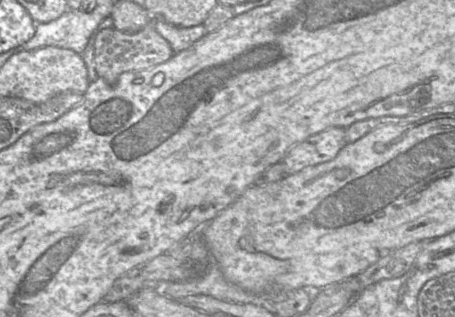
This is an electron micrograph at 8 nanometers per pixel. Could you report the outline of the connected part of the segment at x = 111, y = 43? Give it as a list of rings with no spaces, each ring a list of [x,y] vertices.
[[[154,18],[140,31],[127,33],[112,27],[101,26],[94,34],[94,64],[99,78],[115,85],[122,73],[151,69],[174,56],[169,42],[155,29]]]

